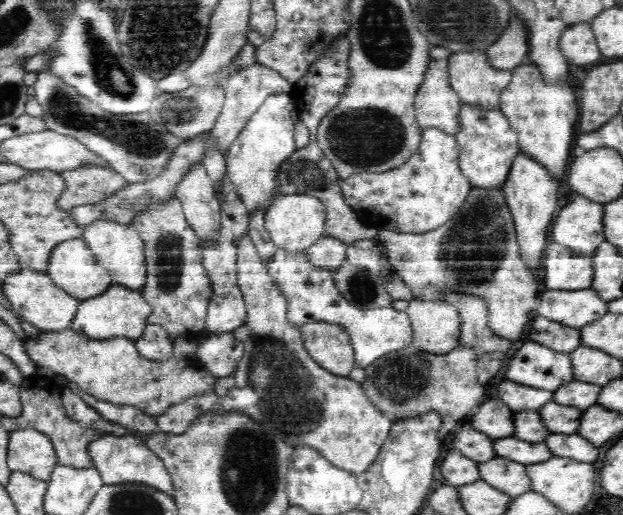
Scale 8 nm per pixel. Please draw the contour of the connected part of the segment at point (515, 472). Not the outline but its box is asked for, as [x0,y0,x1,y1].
[478,456,532,497]

